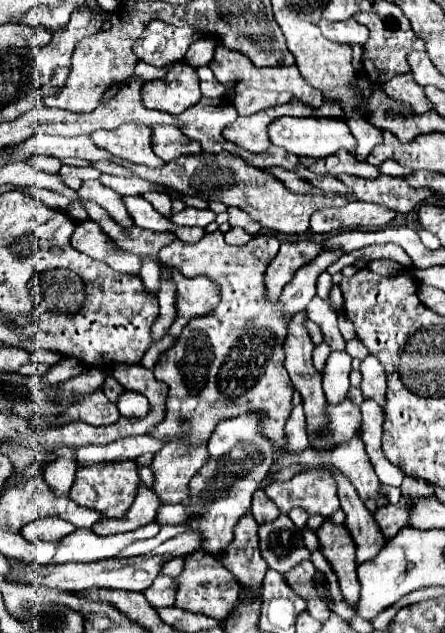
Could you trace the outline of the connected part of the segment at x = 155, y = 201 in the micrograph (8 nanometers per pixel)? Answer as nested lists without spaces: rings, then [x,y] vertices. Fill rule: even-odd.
[[[146,192],[144,198],[164,216],[172,216],[172,200],[168,198],[168,194],[160,194],[160,192]]]

